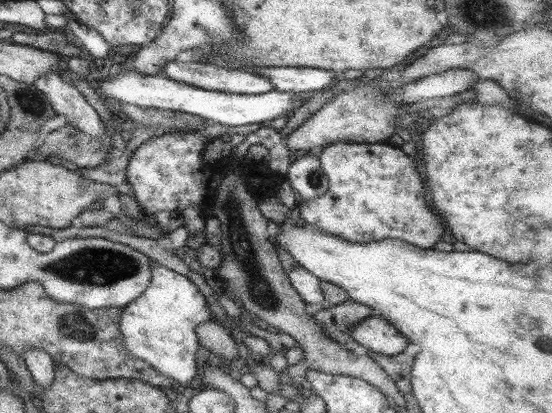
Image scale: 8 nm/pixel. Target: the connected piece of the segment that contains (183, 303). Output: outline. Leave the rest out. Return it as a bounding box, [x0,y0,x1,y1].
[119,263,210,387]

